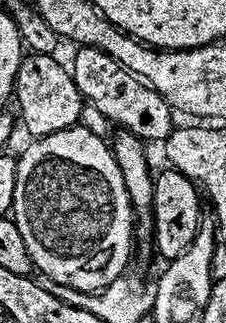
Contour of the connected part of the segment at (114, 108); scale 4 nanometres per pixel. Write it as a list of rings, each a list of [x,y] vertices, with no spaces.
[[[80,45],[71,68],[71,79],[83,96],[84,103],[93,105],[111,124],[122,128],[126,133],[135,134],[141,140],[147,138],[166,139],[173,129],[171,105],[143,79],[130,74],[113,56],[96,47]]]

